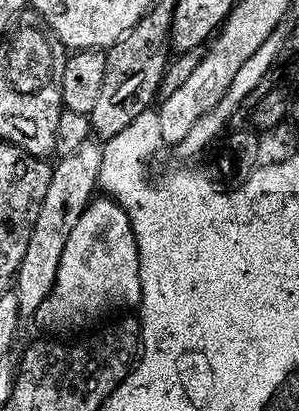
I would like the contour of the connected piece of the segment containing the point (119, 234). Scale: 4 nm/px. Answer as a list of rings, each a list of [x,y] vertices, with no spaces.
[[[95,197],[80,216],[80,224],[68,236],[68,248],[60,260],[54,290],[40,304],[32,319],[46,336],[62,336],[69,330],[82,330],[89,322],[114,314],[117,310],[134,312],[142,305],[140,252],[132,224],[122,208],[111,198]]]

